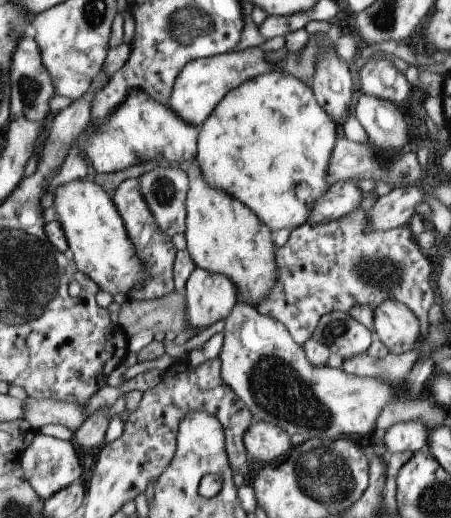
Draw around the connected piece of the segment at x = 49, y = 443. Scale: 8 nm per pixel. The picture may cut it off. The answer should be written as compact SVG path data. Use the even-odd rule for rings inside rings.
M37 431L30 445L21 453L21 467L24 477L34 491L45 501L61 489L82 478L81 452L72 440L61 440Z

